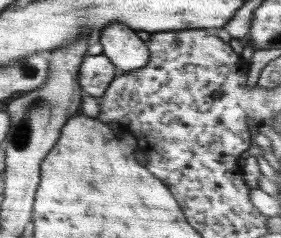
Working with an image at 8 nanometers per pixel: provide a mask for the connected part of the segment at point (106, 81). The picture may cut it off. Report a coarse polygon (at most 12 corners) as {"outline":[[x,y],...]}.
{"outline":[[86,55],[79,83],[100,98],[117,76],[106,55]]}

